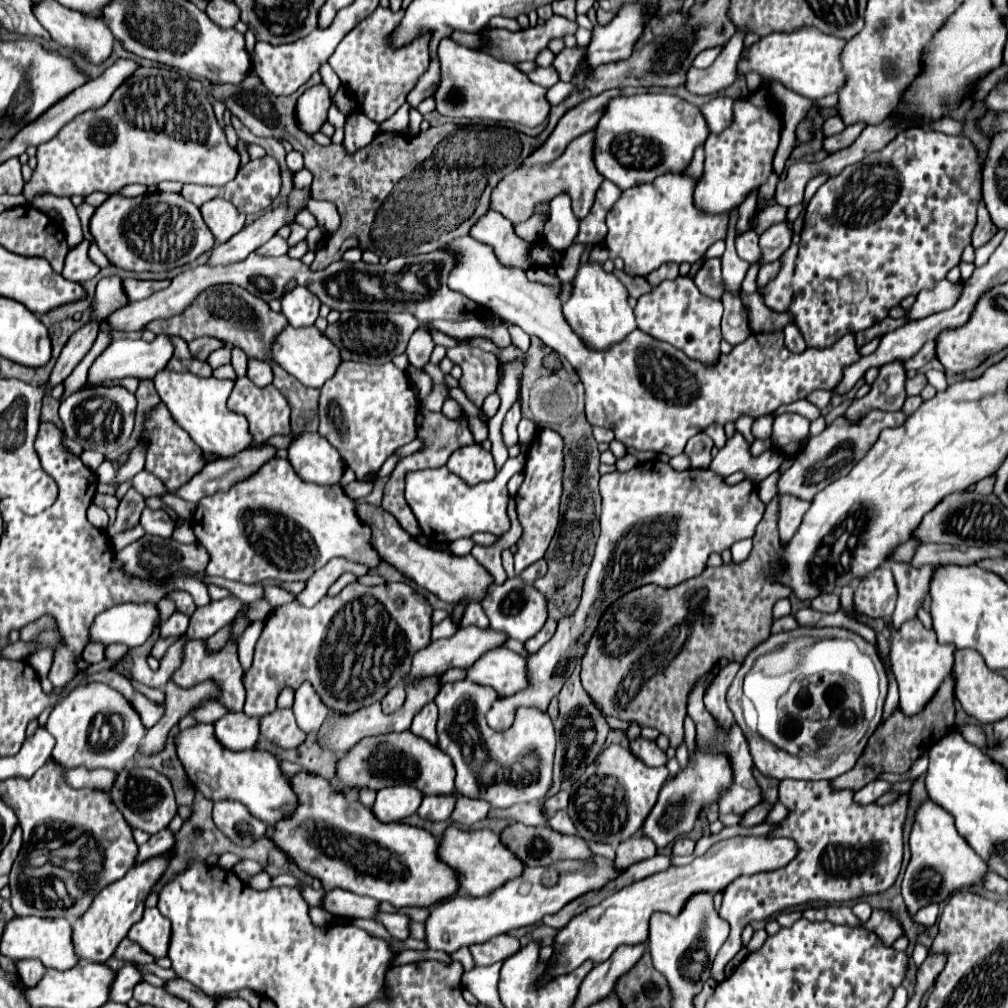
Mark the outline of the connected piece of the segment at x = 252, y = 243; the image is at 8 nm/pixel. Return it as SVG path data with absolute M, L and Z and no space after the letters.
M292 190L288 196L288 204L280 204L276 210L264 212L256 222L244 226L238 234L234 234L228 242L218 244L208 258L208 266L224 266L224 264L236 264L244 260L248 254L252 254L256 248L260 248L264 242L268 242L278 228L282 228L286 222L294 220L294 214L306 206L308 194L302 190Z

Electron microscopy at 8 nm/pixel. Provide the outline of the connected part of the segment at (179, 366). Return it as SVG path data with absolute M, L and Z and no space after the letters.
M172 336L172 346L174 346L174 354L172 354L172 360L166 366L168 370L174 370L174 372L192 372L192 374L196 374L200 378L212 376L210 364L192 358L190 352L188 352L188 344L184 340L180 340L178 336Z

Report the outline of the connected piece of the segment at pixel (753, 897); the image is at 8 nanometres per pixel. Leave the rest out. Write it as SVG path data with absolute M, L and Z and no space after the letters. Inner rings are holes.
M782 780L778 786L778 804L786 806L788 816L778 822L768 838L794 840L798 854L792 864L786 864L776 872L740 876L740 880L728 884L720 916L730 922L732 930L714 960L714 978L718 982L726 978L724 966L742 950L740 934L752 920L764 920L774 912L814 900L842 902L888 890L896 882L902 866L908 802L910 794L904 794L886 806L862 806L854 802L852 790L836 790L830 782Z

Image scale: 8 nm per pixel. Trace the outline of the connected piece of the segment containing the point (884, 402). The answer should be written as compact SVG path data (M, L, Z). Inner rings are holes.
M894 360L892 364L882 366L878 378L872 384L872 390L864 398L854 400L854 404L846 410L846 418L858 420L872 408L880 408L886 412L900 410L906 400L904 382L906 382L904 360Z

